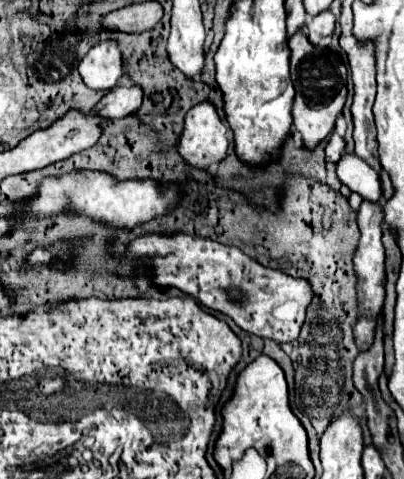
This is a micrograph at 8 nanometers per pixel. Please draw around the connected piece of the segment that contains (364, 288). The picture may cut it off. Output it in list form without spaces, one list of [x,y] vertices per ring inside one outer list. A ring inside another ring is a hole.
[[[363,202],[359,216],[357,216],[357,224],[359,224],[361,238],[359,238],[357,252],[353,256],[353,268],[355,268],[355,276],[357,276],[359,314],[357,314],[357,322],[353,326],[353,336],[355,336],[357,348],[363,350],[363,348],[373,346],[375,330],[377,330],[377,318],[381,314],[383,300],[385,300],[385,250],[383,250],[383,242],[381,242],[381,228],[383,228],[381,204],[375,202],[375,206],[371,206],[371,202]]]

